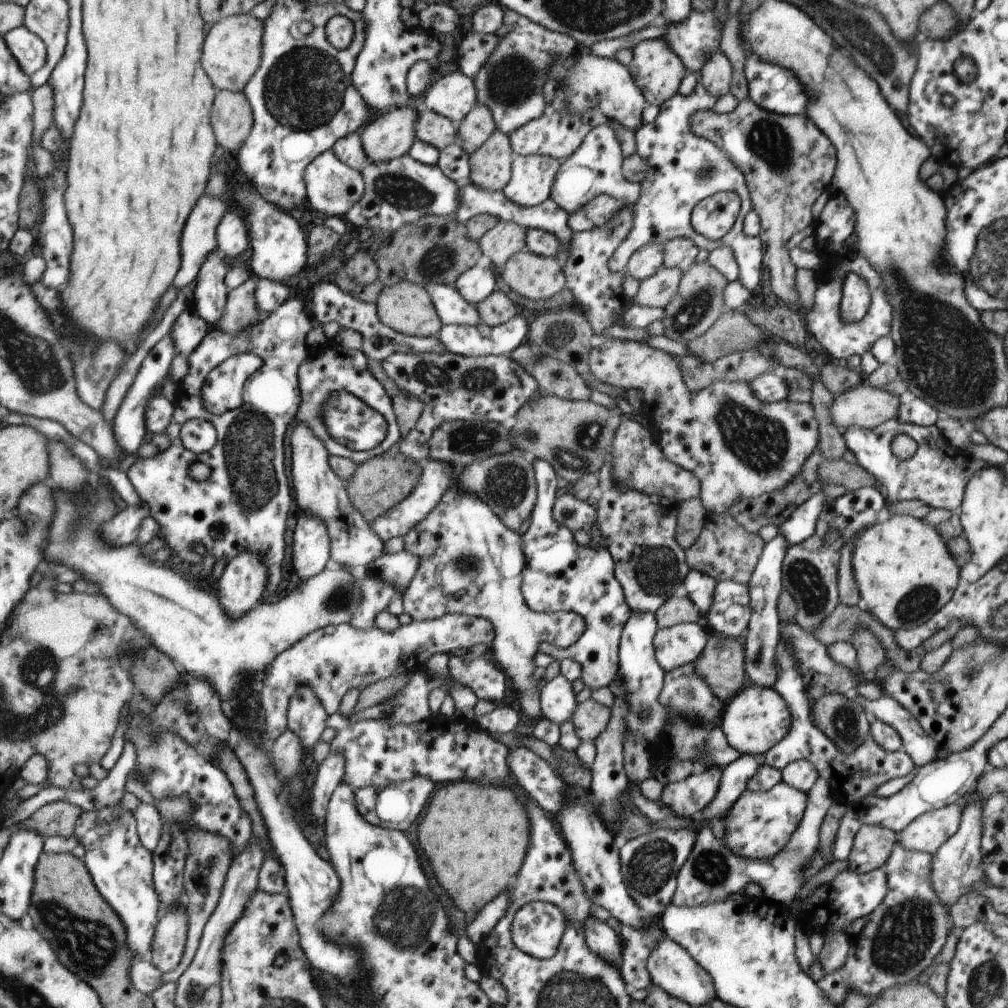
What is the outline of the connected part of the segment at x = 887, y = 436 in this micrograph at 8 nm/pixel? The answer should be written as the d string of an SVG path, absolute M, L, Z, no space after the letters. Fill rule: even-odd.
M893 418L870 429L847 427L842 432L842 437L846 448L854 454L857 464L875 477L875 488L881 493L887 505L917 499L931 509L944 508L957 512L968 480L975 472L985 470L989 466L983 461L971 459L964 450L957 450L949 445L935 425L924 427ZM901 433L910 436L917 444L913 455L904 460L897 459L889 445L893 437Z

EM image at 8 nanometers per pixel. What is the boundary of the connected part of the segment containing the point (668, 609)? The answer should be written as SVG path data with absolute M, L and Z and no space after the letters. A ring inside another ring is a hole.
M685 594L669 597L661 603L660 608L654 612L654 616L659 628L667 628L677 623L700 621L701 612Z

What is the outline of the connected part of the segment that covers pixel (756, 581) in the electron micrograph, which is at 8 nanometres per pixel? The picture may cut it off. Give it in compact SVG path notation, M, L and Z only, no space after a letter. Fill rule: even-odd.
M779 532L773 540L766 542L763 554L761 554L759 562L757 562L755 570L746 584L750 617L746 626L746 635L744 636L745 672L748 673L751 684L766 689L773 689L772 686L778 677L776 647L778 646L779 624L781 620L776 611L776 604L779 593L783 589L780 577L781 563L788 548L788 544Z

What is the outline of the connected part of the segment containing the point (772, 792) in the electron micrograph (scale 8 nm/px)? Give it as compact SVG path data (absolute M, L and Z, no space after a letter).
M777 783L766 791L750 791L746 788L733 803L724 818L718 821L720 840L734 855L750 858L773 858L788 843L798 826L797 819L803 817L802 806L806 793L795 790L785 783Z

